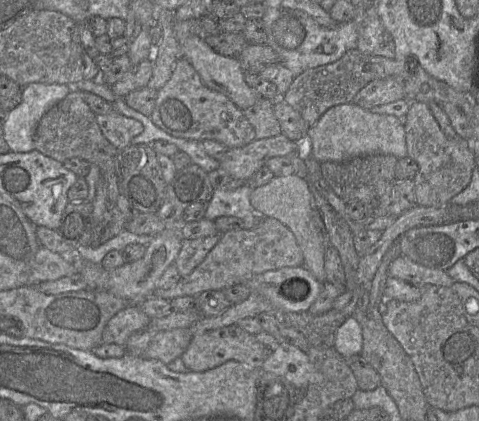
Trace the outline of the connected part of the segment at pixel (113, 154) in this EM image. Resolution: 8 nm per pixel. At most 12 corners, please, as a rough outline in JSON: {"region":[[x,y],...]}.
{"region":[[70,91],[41,118],[34,147],[61,163],[97,165],[116,204],[120,151],[83,93]]}

